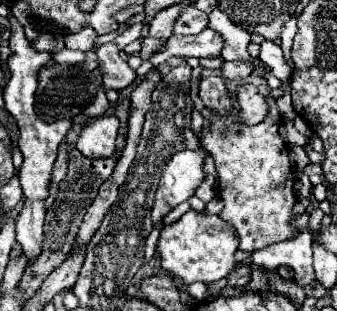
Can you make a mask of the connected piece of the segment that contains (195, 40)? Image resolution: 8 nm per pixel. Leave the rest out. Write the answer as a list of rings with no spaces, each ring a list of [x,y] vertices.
[[[209,27],[199,35],[171,35],[165,43],[165,49],[151,57],[151,63],[159,67],[171,57],[219,57],[223,41]]]

